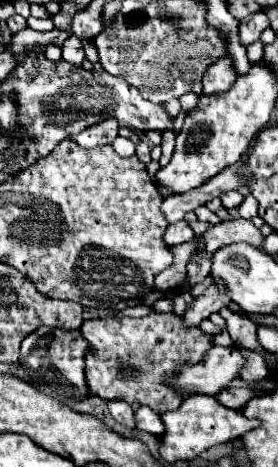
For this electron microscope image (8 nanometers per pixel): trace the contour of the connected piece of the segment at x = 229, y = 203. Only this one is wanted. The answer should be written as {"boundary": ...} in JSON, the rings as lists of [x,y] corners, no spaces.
{"boundary":[[[225,191],[225,193],[221,193],[219,199],[221,199],[225,209],[235,209],[243,203],[243,195],[239,191]]]}

